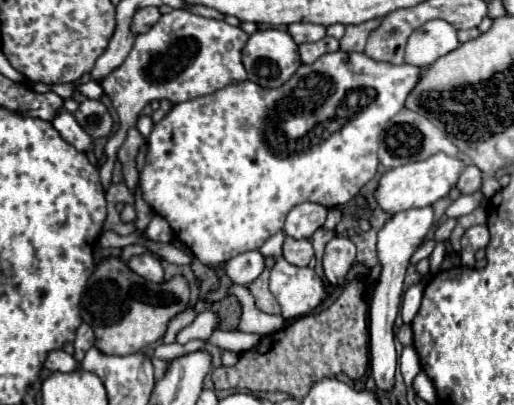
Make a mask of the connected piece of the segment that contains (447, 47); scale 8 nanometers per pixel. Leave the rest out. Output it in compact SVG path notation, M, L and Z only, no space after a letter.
M440 19L424 23L408 37L404 61L418 67L432 65L436 59L454 51L460 45L456 33L458 31L450 23Z

